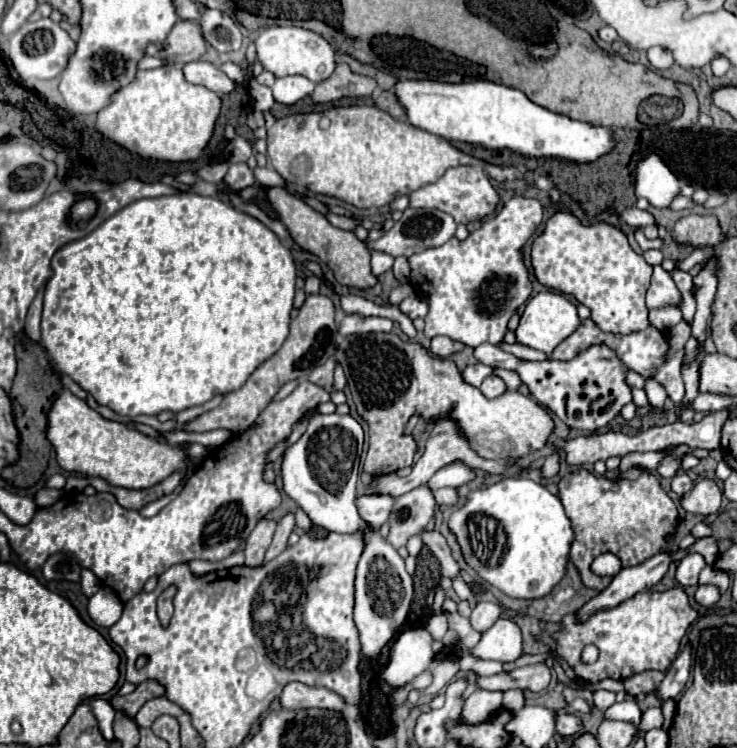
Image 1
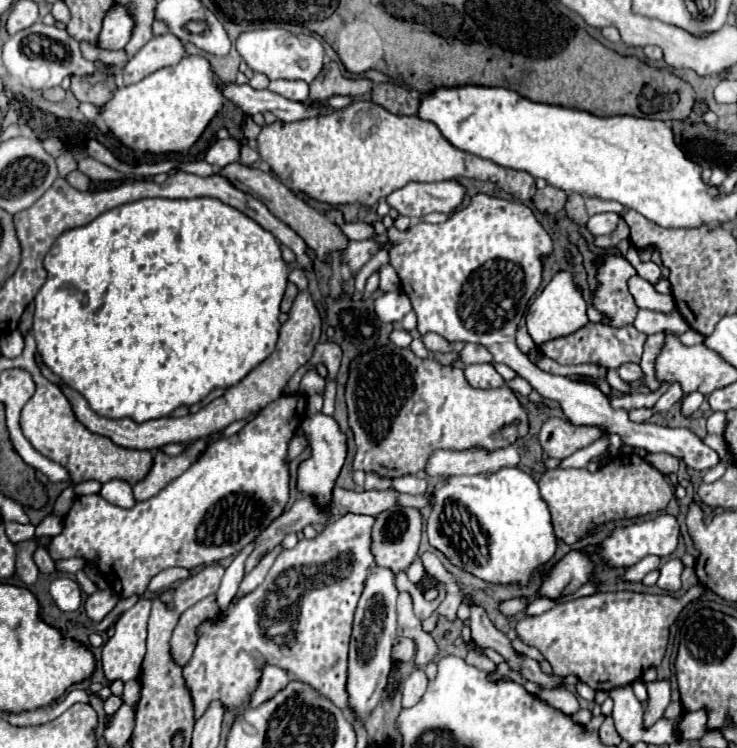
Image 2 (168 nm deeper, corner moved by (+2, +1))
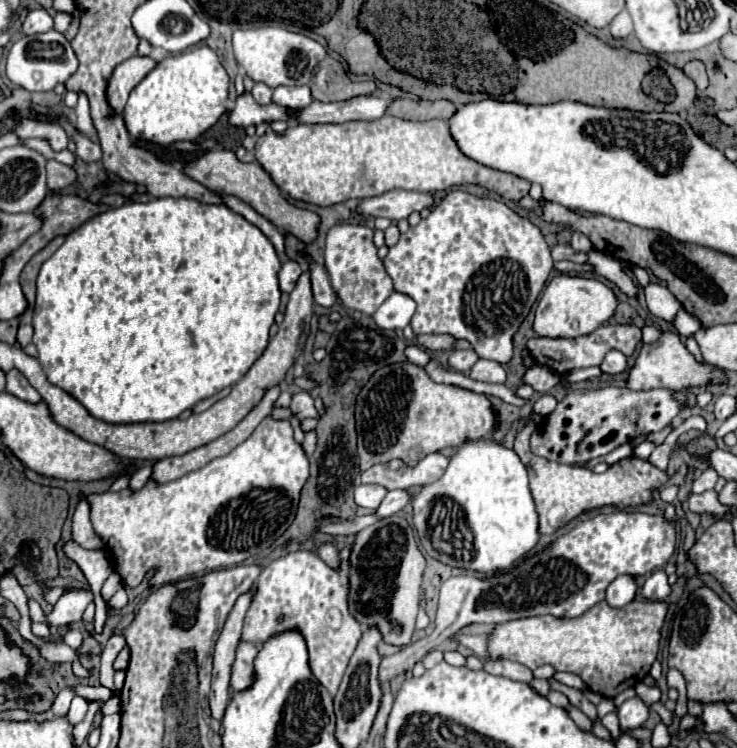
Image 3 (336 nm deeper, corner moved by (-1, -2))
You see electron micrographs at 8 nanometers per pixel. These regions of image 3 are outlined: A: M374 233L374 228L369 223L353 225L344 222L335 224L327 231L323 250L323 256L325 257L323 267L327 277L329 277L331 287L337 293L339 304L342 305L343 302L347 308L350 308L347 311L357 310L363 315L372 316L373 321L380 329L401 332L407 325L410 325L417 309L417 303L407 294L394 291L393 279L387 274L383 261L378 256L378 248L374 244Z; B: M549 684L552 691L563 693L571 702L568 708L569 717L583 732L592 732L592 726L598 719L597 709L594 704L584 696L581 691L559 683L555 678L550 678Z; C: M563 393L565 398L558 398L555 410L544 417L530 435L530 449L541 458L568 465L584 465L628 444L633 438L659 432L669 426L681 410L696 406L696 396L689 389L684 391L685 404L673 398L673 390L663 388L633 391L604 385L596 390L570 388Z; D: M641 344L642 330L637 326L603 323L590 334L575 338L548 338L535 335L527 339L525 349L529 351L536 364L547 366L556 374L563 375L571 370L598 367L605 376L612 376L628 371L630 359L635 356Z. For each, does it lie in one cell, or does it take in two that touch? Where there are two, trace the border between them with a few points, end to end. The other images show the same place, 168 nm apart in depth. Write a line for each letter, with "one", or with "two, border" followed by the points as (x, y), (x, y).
A: two, border (393, 290), (378, 306), (372, 317)
B: two, border (571, 705), (575, 705), (592, 723)
C: one
D: two, border (629, 359), (620, 351), (611, 349), (602, 358), (598, 367)

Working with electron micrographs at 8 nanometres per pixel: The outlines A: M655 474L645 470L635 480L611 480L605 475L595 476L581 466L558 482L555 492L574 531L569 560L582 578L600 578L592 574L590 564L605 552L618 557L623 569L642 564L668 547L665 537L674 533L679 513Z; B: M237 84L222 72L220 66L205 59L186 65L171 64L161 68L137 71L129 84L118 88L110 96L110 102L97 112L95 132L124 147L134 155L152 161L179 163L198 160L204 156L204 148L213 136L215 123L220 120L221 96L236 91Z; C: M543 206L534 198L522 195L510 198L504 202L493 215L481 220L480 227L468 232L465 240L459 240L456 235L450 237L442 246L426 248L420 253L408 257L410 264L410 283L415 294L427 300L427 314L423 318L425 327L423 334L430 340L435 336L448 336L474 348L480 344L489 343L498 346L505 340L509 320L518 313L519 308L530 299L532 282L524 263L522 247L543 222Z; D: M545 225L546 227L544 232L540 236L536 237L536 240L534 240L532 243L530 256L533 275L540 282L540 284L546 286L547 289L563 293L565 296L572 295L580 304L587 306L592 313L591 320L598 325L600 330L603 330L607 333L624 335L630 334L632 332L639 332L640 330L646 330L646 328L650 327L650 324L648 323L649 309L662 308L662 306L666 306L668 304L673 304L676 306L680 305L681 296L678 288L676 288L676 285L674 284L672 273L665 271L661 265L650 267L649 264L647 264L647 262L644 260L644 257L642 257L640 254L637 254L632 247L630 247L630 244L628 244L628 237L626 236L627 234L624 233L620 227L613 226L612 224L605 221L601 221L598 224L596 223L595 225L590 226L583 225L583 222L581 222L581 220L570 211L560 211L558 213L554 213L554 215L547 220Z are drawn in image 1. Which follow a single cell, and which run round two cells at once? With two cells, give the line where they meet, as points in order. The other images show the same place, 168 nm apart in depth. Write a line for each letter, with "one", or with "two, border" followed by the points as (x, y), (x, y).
A: one
B: two, border (183, 65), (183, 75), (188, 81), (204, 85), (220, 97)
C: one
D: two, border (653, 267), (644, 297), (645, 305), (649, 308)

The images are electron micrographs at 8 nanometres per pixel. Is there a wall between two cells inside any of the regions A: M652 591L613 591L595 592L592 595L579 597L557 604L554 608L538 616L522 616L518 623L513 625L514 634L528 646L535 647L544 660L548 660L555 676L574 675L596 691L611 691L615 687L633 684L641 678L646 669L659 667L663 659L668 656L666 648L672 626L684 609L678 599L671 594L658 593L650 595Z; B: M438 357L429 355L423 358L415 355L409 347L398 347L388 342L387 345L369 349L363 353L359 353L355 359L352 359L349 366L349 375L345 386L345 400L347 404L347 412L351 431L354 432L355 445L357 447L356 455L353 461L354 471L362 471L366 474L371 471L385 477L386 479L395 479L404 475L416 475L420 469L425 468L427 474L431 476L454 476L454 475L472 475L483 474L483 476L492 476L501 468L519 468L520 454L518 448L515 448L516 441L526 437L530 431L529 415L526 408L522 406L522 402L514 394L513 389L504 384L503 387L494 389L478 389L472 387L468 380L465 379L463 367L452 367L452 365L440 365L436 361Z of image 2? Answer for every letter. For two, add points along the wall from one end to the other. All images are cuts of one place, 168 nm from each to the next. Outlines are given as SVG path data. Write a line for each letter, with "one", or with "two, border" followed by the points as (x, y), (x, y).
A: one
B: two, border (513, 446), (491, 451), (439, 448), (428, 456), (425, 467)

